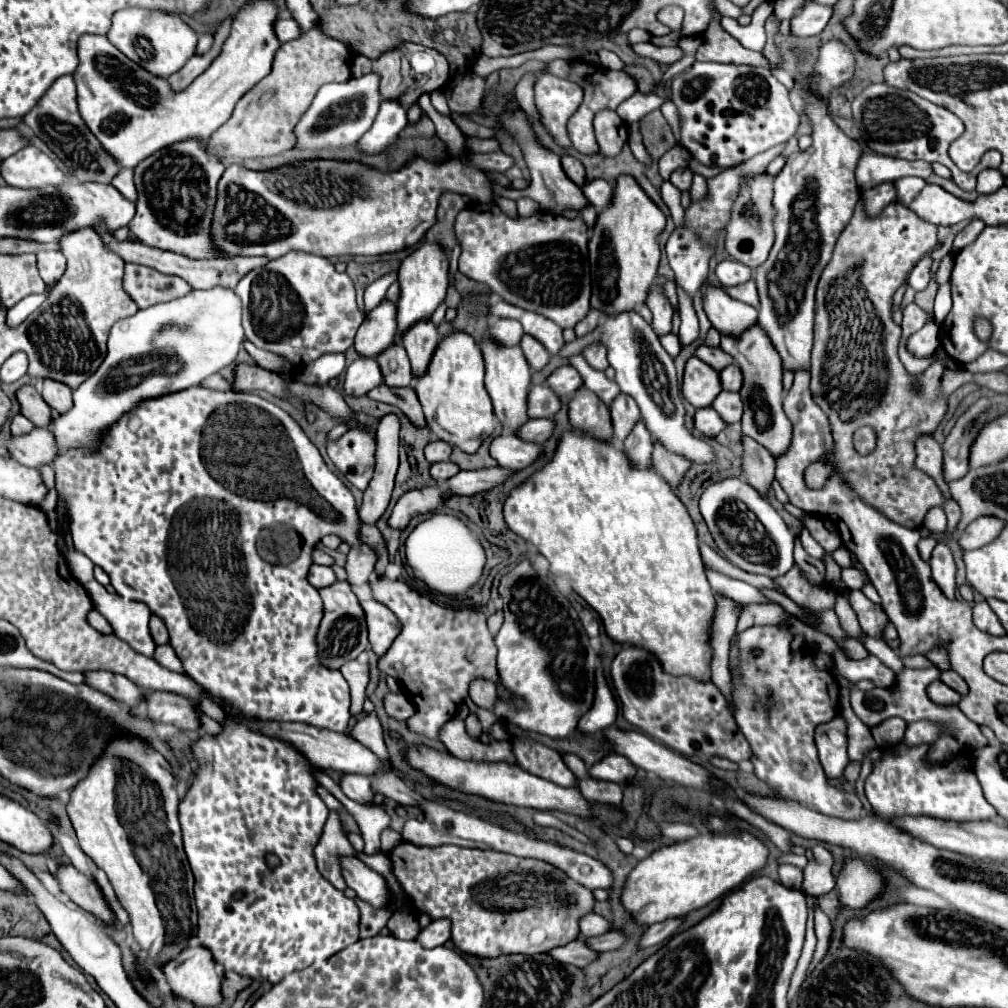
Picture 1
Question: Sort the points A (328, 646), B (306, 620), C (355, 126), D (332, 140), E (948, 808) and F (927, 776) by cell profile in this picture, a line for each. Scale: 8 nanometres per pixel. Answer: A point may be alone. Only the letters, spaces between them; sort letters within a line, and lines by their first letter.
A
B
C D
E F

